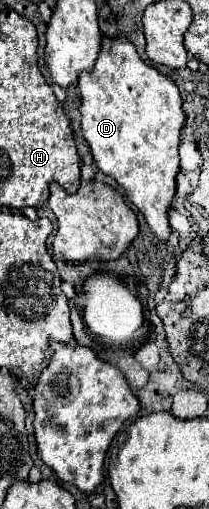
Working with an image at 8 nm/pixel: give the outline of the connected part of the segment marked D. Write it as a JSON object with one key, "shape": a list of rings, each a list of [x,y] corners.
{"shape":[[[114,39],[110,51],[104,49],[100,51],[94,71],[82,73],[82,77],[78,79],[78,89],[82,99],[82,107],[80,107],[82,135],[92,149],[92,157],[98,169],[104,175],[116,179],[116,183],[124,189],[128,201],[142,213],[146,225],[152,229],[158,243],[166,243],[168,235],[172,233],[168,225],[168,211],[176,195],[176,175],[180,171],[178,145],[180,145],[180,131],[186,121],[178,87],[174,85],[174,81],[164,77],[158,69],[144,63],[130,41]]]}

